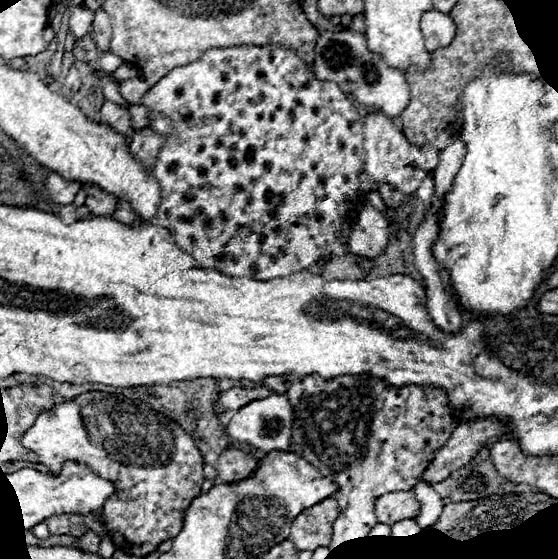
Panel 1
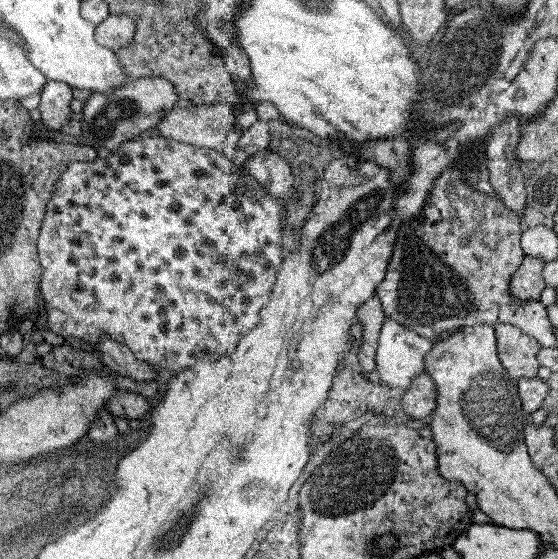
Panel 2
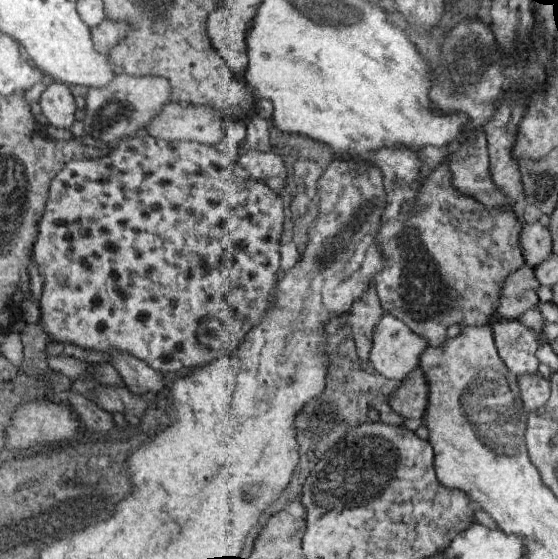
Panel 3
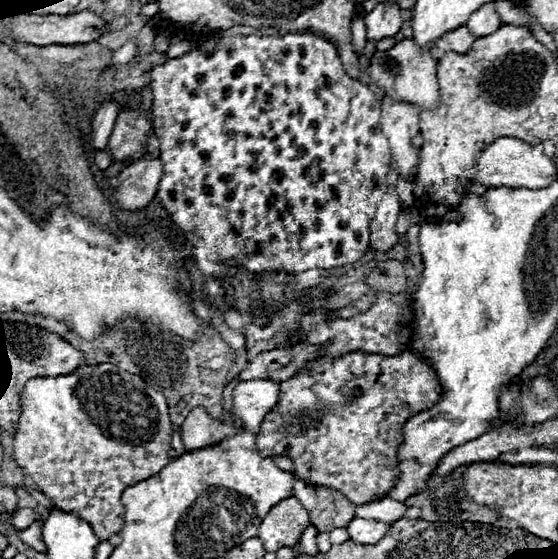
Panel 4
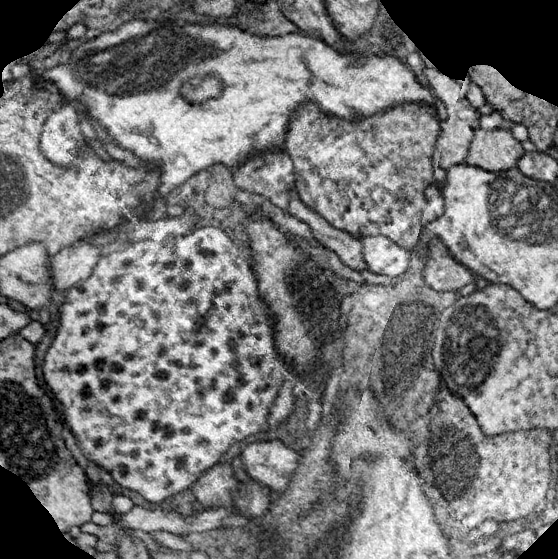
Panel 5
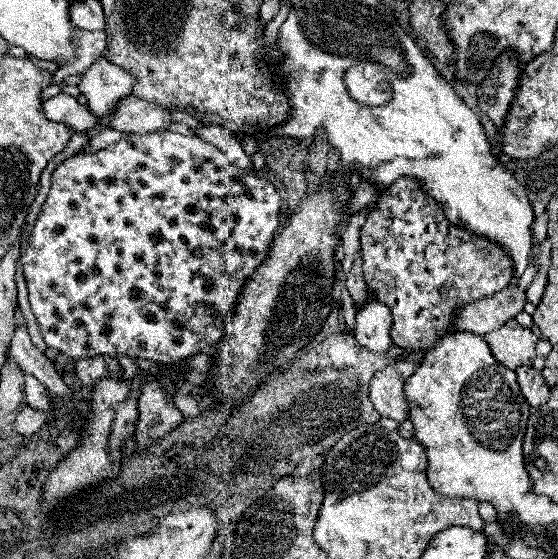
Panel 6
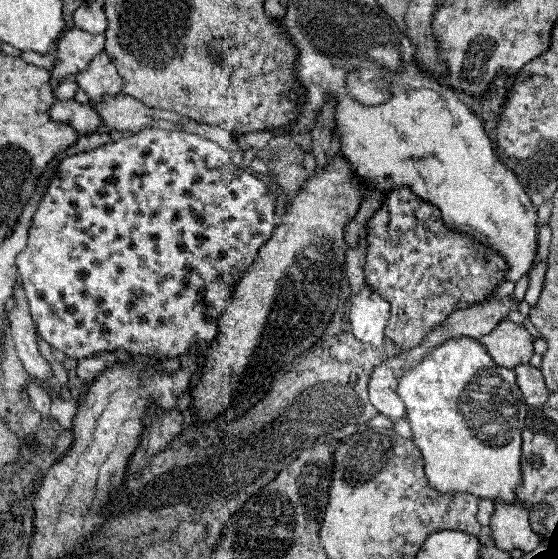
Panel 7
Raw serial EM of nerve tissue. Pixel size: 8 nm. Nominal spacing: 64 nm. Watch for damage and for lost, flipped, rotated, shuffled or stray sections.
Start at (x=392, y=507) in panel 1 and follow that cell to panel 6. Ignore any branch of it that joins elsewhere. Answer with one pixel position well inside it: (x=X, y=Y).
(x=493, y=312)

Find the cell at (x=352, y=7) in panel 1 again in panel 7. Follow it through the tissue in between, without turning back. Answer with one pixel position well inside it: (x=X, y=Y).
(x=84, y=119)

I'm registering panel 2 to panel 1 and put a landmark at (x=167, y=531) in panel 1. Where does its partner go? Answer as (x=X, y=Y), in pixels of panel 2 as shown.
(x=458, y=488)

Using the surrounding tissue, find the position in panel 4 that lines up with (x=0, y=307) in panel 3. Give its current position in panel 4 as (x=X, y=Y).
(x=174, y=20)

